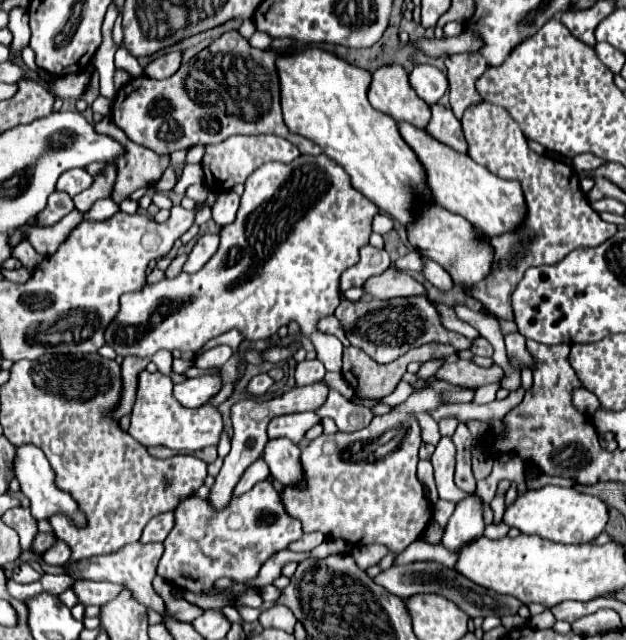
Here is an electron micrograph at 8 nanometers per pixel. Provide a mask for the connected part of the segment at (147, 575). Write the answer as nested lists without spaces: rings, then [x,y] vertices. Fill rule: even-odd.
[[[129,543],[125,547],[121,547],[117,553],[111,553],[111,555],[97,555],[97,557],[89,557],[89,559],[81,559],[81,561],[75,561],[75,563],[65,563],[65,569],[67,569],[67,575],[73,577],[73,579],[91,579],[91,581],[111,581],[111,583],[119,583],[123,585],[127,591],[133,593],[133,597],[151,607],[155,613],[161,615],[161,619],[173,619],[169,613],[167,613],[167,607],[165,607],[165,601],[161,599],[161,595],[157,595],[153,591],[153,577],[155,577],[155,569],[157,569],[157,563],[163,555],[163,543]]]

